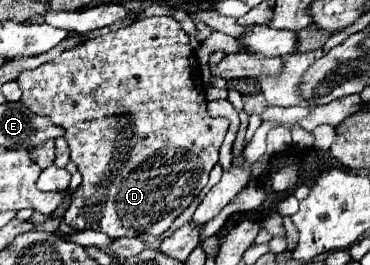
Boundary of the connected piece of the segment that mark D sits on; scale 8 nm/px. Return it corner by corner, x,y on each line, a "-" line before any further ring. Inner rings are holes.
146,17
140,19
136,23
132,23
130,27
112,31
108,35
102,37
94,37
88,39
86,43
64,51
60,57
46,61
44,65
40,65
38,69
26,71
18,77
18,85
22,89
22,99
26,103
26,107
36,113
36,115
44,115
48,119
52,119
52,123
58,123
60,127
66,129
66,141
70,145
70,159
78,165
78,171
82,173
82,185
72,193
72,203
64,215
64,223
76,231
82,229
94,229
100,233
106,233
110,239
120,239
120,237
138,237
142,233
148,235
162,235
172,221
192,203
192,199
204,189
206,181
208,181
208,173
210,169
216,165
218,161
218,151
220,145
224,141
224,135
228,131
230,121
224,117
210,117
206,113
206,89
202,83
202,75
200,75
200,63
188,43
188,35
180,29
178,21
172,17
-
112,107
120,107
122,113
114,115

